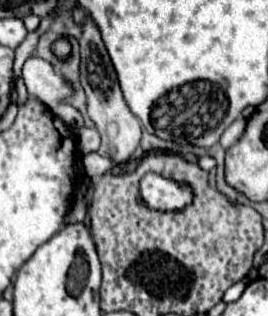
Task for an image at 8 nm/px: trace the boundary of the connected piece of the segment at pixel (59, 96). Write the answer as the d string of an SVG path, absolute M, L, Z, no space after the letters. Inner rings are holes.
M29 57L23 65L23 79L29 95L37 97L45 105L53 107L55 101L65 101L75 93L75 87L59 73L53 65L39 57Z

